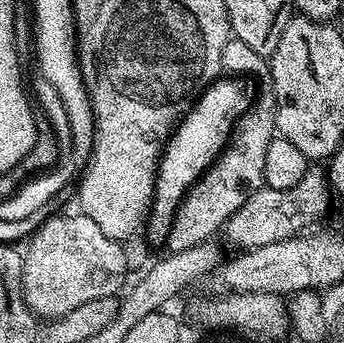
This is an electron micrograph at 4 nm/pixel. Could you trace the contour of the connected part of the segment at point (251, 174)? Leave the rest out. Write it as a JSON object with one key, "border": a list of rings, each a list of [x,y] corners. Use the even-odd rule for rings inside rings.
{"border":[[[231,36],[222,49],[221,64],[228,75],[250,75],[257,80],[261,89],[252,106],[237,119],[227,145],[216,156],[215,162],[192,184],[177,208],[166,244],[166,249],[173,254],[185,252],[185,248],[193,248],[197,244],[214,239],[214,234],[218,230],[220,233],[226,227],[229,216],[233,216],[233,212],[237,212],[237,208],[241,208],[241,204],[245,204],[245,200],[249,200],[253,192],[263,189],[265,156],[269,144],[277,136],[277,104],[268,59],[253,52],[253,48],[249,48],[249,44],[244,44],[240,38]]]}

